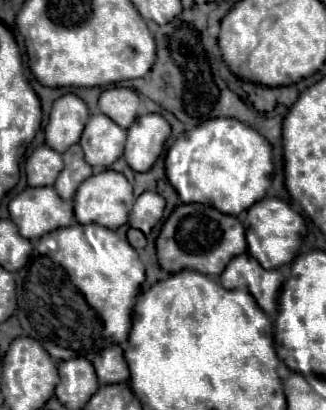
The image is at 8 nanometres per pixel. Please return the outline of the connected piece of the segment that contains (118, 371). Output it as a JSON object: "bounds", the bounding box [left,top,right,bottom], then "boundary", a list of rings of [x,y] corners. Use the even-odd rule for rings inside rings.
{"bounds":[92,345,130,383],"boundary":[[[112,345],[110,349],[104,349],[94,357],[92,363],[100,383],[122,383],[130,377],[120,345]]]}

